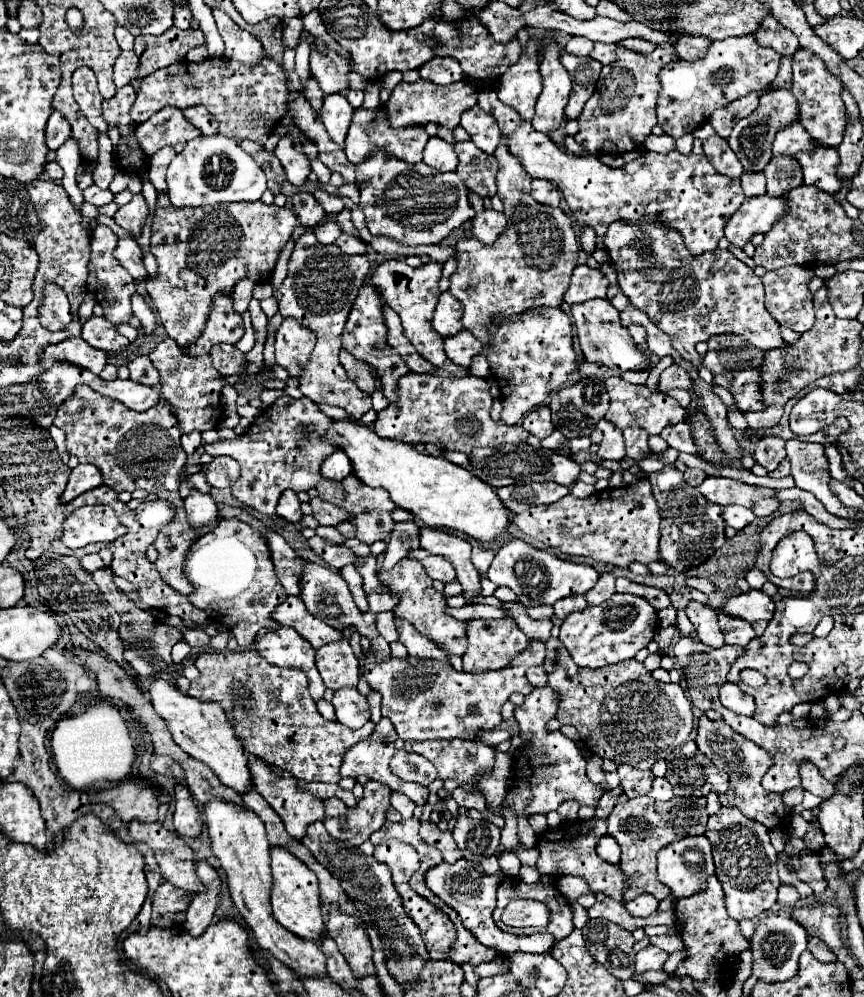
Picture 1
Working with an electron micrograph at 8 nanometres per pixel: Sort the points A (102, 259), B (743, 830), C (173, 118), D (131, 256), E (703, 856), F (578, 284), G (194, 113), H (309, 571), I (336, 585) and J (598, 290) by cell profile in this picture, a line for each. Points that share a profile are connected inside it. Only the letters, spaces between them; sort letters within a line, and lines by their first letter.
A
B
C
D
E
F J
G
H I

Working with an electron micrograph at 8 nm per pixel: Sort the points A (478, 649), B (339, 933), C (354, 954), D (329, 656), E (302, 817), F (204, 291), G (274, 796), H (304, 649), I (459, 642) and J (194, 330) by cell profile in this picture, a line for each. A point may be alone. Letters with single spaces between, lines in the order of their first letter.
A
B C
D
E G
F J
H
I

